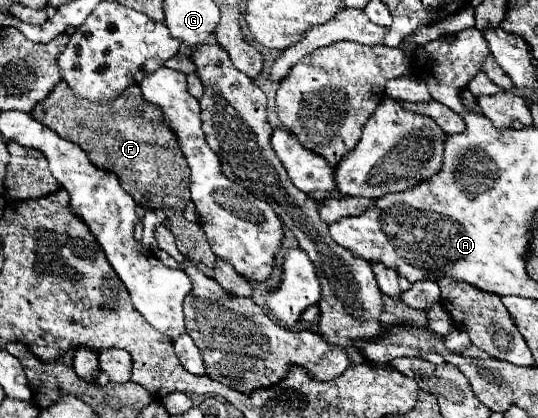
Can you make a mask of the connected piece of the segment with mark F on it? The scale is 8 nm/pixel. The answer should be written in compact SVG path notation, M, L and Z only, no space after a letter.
M58 82L54 90L32 108L32 116L58 132L62 138L76 142L88 154L94 166L114 170L122 188L146 210L162 210L170 230L176 236L176 246L190 260L200 260L206 266L214 266L216 256L200 228L200 224L186 222L184 206L190 202L188 190L188 164L180 152L174 134L166 128L160 108L148 104L138 86L126 88L116 100L98 104L86 98L74 96L64 82Z

